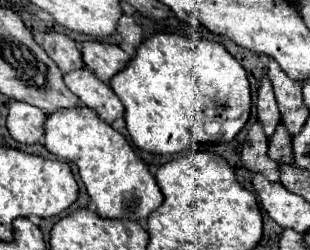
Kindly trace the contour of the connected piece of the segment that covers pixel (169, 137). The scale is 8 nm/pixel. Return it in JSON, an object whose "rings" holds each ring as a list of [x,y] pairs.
{"rings":[[[158,32],[146,38],[134,58],[110,80],[112,90],[124,104],[124,120],[132,142],[152,154],[188,152],[198,144],[230,142],[250,116],[250,82],[246,70],[224,48],[224,44],[206,38],[186,38],[182,34]]]}

